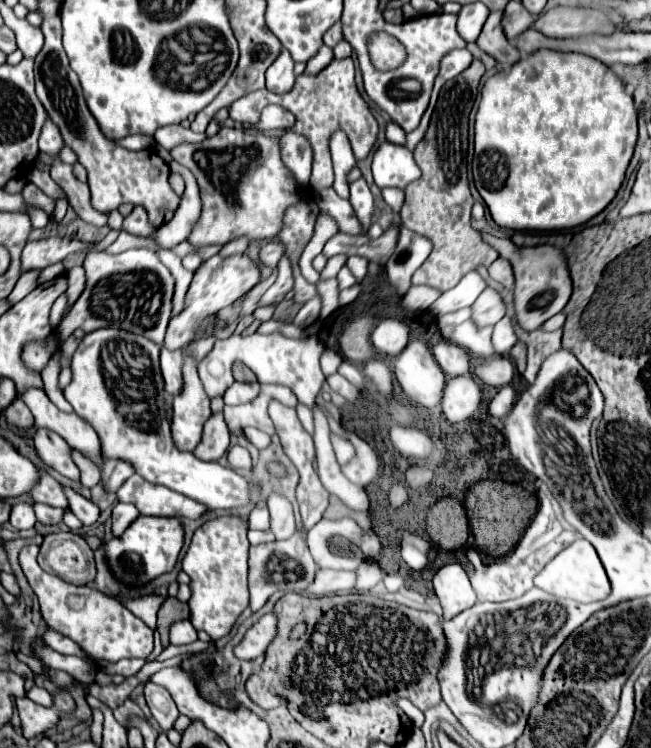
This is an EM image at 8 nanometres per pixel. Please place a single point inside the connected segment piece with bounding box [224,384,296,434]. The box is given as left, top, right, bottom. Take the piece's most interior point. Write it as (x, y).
(254, 413)

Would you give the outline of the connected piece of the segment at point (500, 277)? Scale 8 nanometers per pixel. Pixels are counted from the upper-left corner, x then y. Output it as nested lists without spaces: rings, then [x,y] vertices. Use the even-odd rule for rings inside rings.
[[[498,258],[498,260],[488,268],[488,272],[490,272],[490,276],[492,276],[496,282],[500,282],[504,288],[512,290],[512,286],[514,286],[514,272],[512,272],[512,266],[510,266],[508,260]]]

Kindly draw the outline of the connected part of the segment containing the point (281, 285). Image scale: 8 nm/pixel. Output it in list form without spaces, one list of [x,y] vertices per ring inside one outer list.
[[[284,256],[284,258],[278,262],[278,280],[276,280],[276,282],[266,290],[266,294],[260,298],[260,306],[262,306],[262,304],[268,304],[268,300],[272,300],[272,298],[284,298],[284,296],[292,290],[292,284],[294,284],[292,268],[290,268],[288,258]]]

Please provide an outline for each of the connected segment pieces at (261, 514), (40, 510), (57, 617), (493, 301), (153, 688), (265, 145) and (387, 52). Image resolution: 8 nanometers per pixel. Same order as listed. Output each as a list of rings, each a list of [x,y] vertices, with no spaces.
[[[256,506],[256,508],[250,512],[250,528],[268,530],[268,526],[270,526],[270,516],[268,516],[268,510],[266,510],[266,508]]]
[[[34,504],[34,512],[36,512],[38,522],[42,522],[42,524],[60,524],[66,510],[64,508],[52,508],[46,504]]]
[[[34,544],[24,546],[20,552],[20,566],[34,594],[38,596],[42,618],[46,620],[50,628],[72,638],[82,648],[82,652],[92,660],[118,662],[122,658],[144,658],[146,660],[150,656],[154,648],[154,638],[152,638],[154,632],[140,618],[130,614],[130,610],[126,610],[118,600],[114,600],[112,596],[96,588],[66,584],[58,576],[46,574],[36,562],[38,550],[40,548]]]
[[[492,288],[484,290],[476,302],[472,304],[472,320],[476,326],[484,328],[484,326],[494,326],[502,316],[506,314],[504,302],[500,298],[500,294]]]
[[[146,682],[144,696],[146,696],[146,702],[148,702],[150,710],[152,710],[152,716],[156,718],[156,722],[160,724],[160,728],[164,732],[168,732],[174,726],[176,718],[178,718],[178,708],[176,708],[172,696],[168,694],[168,690],[164,690],[158,684]]]
[[[222,126],[216,136],[206,138],[200,144],[180,144],[170,154],[178,164],[186,166],[194,174],[200,186],[202,212],[188,236],[188,242],[192,246],[226,244],[240,236],[248,240],[274,240],[284,224],[284,212],[306,198],[304,192],[298,192],[300,186],[296,178],[290,174],[280,158],[280,138],[276,136],[264,136],[260,132],[250,134],[244,128]]]
[[[374,32],[368,38],[370,62],[376,70],[396,70],[406,60],[404,46],[386,32]]]

